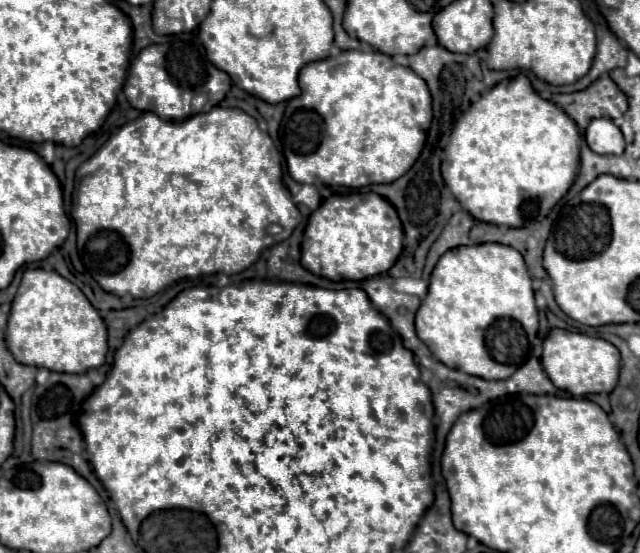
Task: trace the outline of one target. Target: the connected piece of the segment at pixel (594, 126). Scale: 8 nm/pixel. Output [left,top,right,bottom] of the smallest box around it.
[586,118,624,156]

